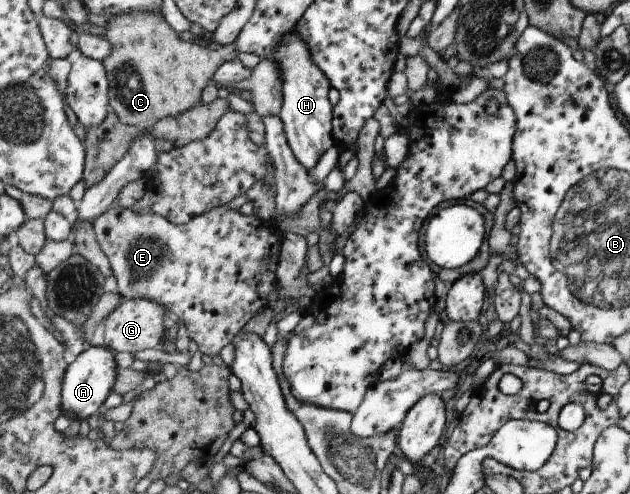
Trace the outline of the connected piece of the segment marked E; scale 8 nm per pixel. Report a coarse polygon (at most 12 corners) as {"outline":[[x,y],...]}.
{"outline":[[224,205],[94,222],[126,300],[206,359],[276,290],[283,232]]}

